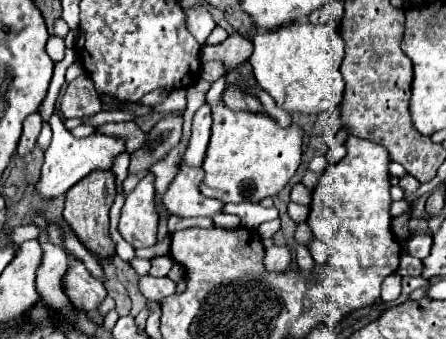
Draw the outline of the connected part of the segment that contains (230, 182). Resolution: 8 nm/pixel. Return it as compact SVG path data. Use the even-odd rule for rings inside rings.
M226 76L220 77L212 88L206 92L206 102L212 108L212 138L208 144L208 152L206 152L206 160L202 164L206 178L200 184L200 192L206 198L218 198L222 202L260 202L262 198L268 196L276 196L286 184L288 180L294 176L296 168L300 166L300 156L302 156L302 138L304 138L304 130L298 124L290 124L288 128L282 128L274 116L266 114L266 112L234 112L230 110L224 102L222 102L222 92L226 84Z

